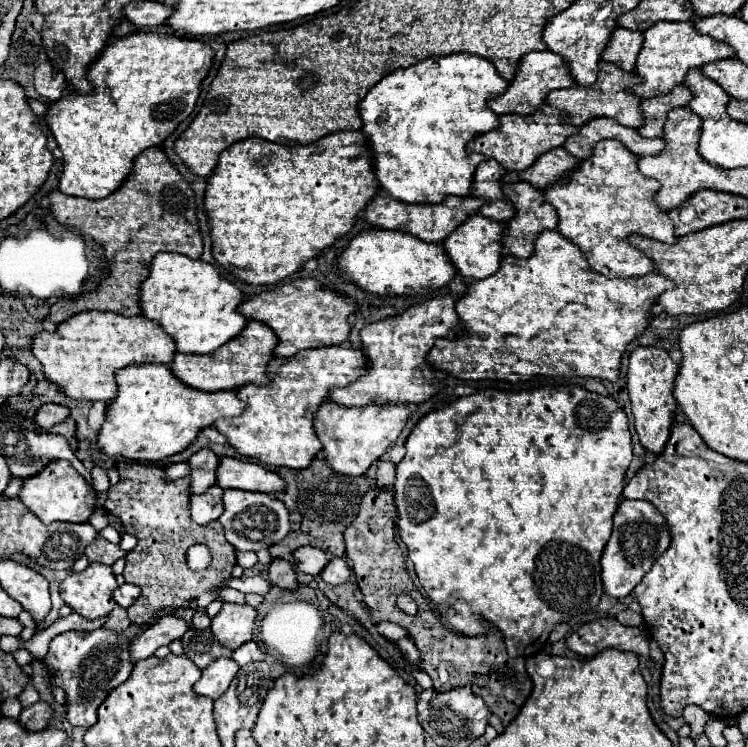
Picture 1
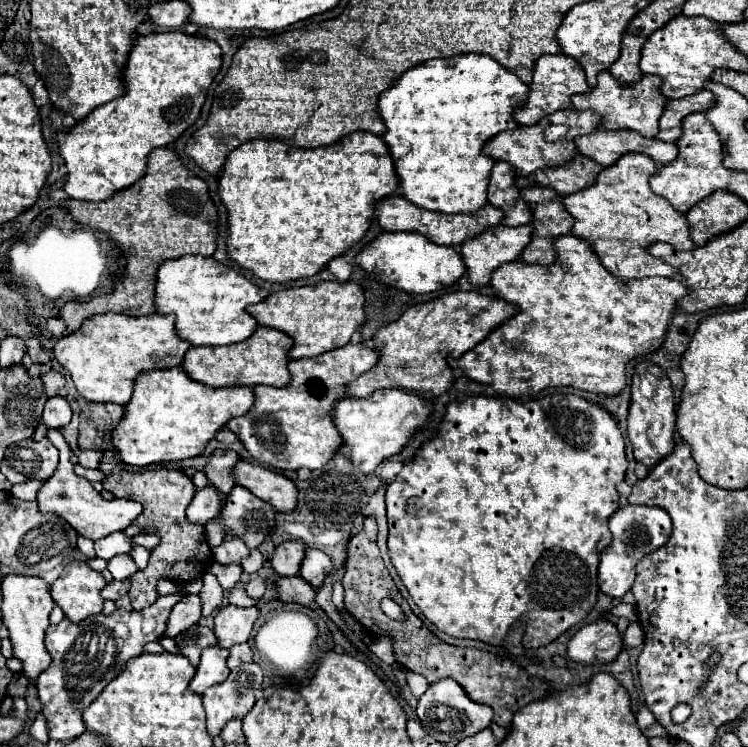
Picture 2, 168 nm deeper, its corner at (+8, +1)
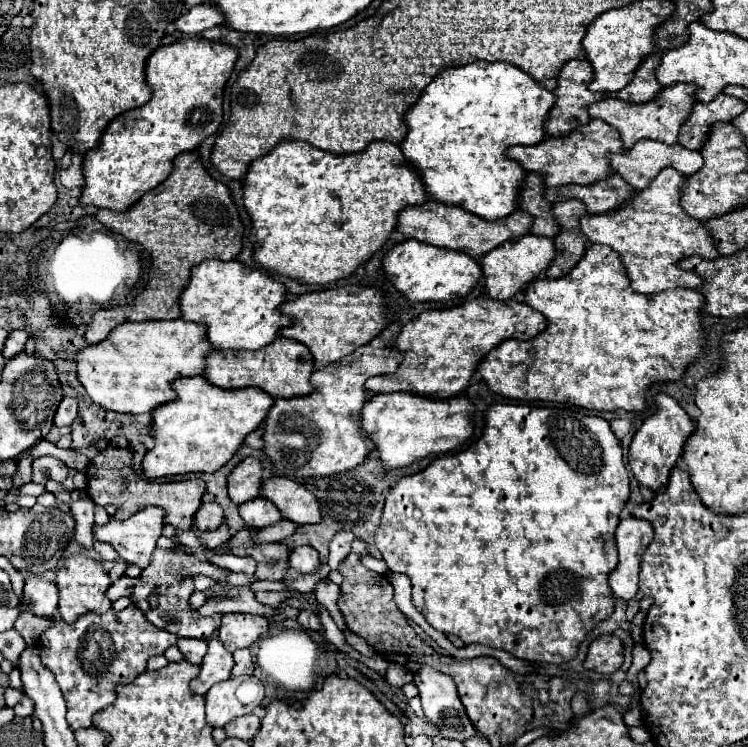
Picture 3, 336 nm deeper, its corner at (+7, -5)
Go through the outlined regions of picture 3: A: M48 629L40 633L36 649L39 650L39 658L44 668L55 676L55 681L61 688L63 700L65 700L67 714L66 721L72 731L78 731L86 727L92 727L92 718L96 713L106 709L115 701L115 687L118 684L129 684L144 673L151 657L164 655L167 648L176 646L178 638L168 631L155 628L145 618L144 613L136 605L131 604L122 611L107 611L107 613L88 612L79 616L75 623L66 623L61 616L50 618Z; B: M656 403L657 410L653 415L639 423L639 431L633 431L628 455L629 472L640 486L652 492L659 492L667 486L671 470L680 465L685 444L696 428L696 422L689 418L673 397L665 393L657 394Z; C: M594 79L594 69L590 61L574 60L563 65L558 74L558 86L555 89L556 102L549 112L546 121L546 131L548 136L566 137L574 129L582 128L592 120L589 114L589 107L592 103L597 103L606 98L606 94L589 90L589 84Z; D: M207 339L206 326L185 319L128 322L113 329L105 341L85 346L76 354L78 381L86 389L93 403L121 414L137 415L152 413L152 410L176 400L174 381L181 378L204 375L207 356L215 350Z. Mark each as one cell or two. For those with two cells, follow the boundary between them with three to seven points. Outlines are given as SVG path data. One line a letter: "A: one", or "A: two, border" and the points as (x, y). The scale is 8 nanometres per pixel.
A: one
B: one
C: one
D: one

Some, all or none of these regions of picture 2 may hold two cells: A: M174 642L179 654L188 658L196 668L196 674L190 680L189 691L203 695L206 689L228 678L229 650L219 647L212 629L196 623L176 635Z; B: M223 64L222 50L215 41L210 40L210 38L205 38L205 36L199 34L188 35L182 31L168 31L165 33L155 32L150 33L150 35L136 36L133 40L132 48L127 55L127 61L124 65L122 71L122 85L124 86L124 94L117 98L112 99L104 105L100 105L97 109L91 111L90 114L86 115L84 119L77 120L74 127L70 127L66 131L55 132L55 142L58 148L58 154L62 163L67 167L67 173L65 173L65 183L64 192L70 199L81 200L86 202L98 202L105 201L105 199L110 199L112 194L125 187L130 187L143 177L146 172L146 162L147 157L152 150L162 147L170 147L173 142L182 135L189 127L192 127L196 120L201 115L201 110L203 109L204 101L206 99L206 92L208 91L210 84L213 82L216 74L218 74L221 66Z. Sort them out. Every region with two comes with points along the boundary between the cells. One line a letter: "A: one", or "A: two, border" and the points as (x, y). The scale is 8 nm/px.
A: two, border (216, 644), (208, 646), (200, 654), (196, 668)
B: one

